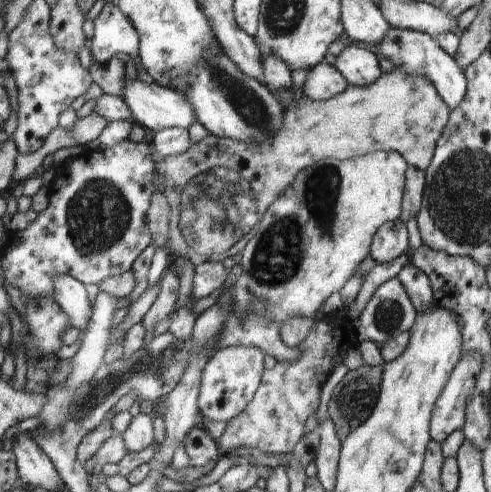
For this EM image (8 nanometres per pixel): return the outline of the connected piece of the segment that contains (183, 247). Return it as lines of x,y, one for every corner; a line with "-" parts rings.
395,66
390,73
383,73
374,84
347,87
345,92
331,97
331,100
313,101
301,96
295,105
283,108
283,123
271,141
243,143
209,134
203,141
191,144
185,153
162,160
160,182
171,204
171,245
168,253
187,257
194,266
203,260
222,262
227,257
237,255
256,235
257,225
260,225
266,209
294,183
302,169
321,160
347,160
383,150
399,152
409,166
425,171
430,167
449,113
450,106
439,97
435,85
425,75
409,75
401,66

